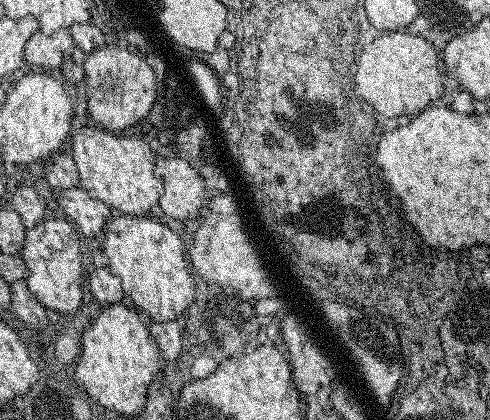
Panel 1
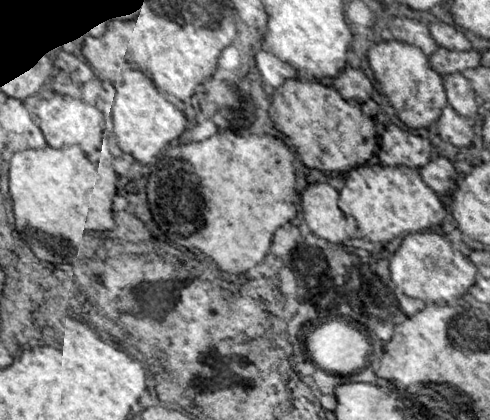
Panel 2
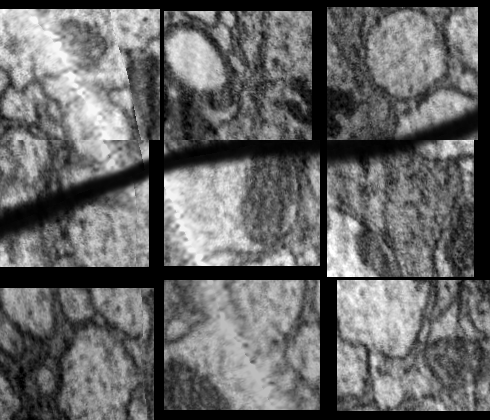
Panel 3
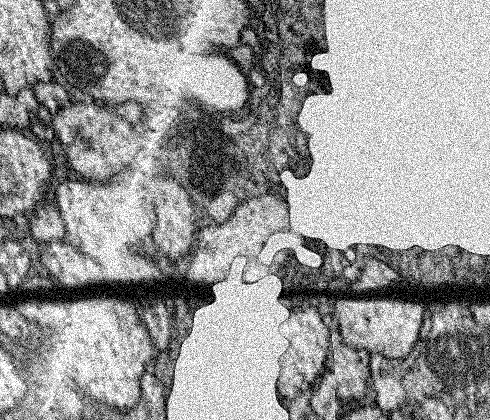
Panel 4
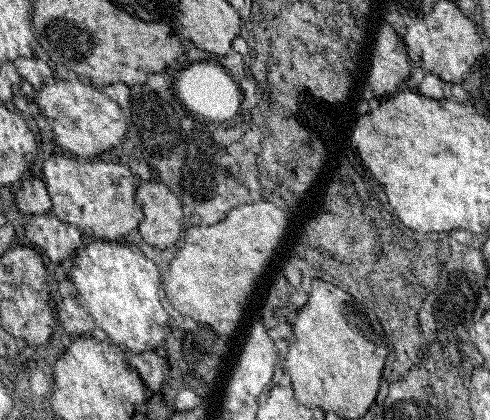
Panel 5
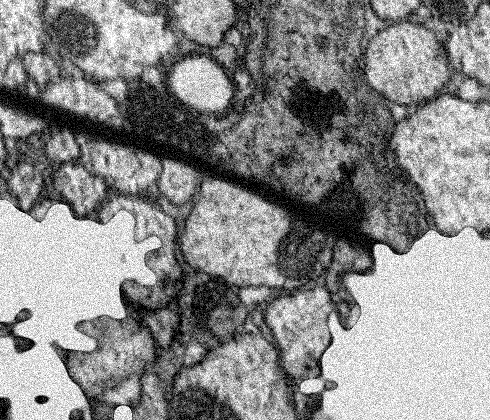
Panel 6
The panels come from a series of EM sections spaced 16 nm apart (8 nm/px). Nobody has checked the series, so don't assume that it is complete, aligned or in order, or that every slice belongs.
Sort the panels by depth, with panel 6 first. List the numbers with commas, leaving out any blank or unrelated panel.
6, 5, 4, 3, 2, 1

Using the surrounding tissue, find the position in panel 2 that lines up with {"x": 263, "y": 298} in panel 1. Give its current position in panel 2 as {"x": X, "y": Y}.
{"x": 213, "y": 136}

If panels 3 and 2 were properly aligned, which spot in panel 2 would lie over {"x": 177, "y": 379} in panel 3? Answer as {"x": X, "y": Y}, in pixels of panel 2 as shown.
{"x": 207, "y": 13}

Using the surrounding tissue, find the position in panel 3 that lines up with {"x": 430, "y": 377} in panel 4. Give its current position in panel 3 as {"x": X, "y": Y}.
{"x": 429, "y": 377}

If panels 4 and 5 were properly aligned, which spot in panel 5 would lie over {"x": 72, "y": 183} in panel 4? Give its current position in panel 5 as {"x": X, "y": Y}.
{"x": 59, "y": 159}

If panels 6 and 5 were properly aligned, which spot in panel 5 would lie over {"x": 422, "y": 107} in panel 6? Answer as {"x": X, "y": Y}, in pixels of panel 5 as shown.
{"x": 384, "y": 103}

